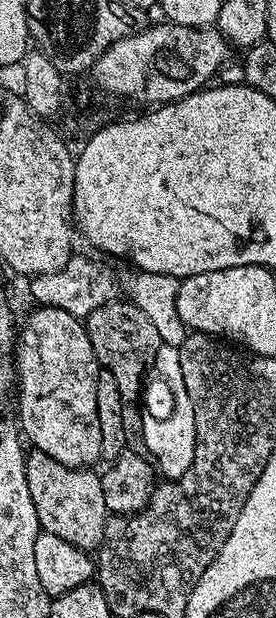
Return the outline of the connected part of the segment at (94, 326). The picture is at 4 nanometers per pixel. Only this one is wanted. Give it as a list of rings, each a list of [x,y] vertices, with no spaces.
[[[113,301],[91,306],[90,316],[85,316],[84,326],[88,333],[88,341],[92,341],[92,349],[95,357],[98,358],[99,364],[105,370],[110,371],[112,377],[116,377],[116,385],[120,385],[120,393],[122,394],[122,431],[126,434],[126,447],[138,449],[143,446],[142,415],[140,410],[138,411],[138,398],[142,395],[142,374],[148,369],[151,370],[159,349],[164,346],[164,337],[158,332],[156,325],[152,325],[152,321],[142,312],[142,308],[137,302],[122,302]]]

